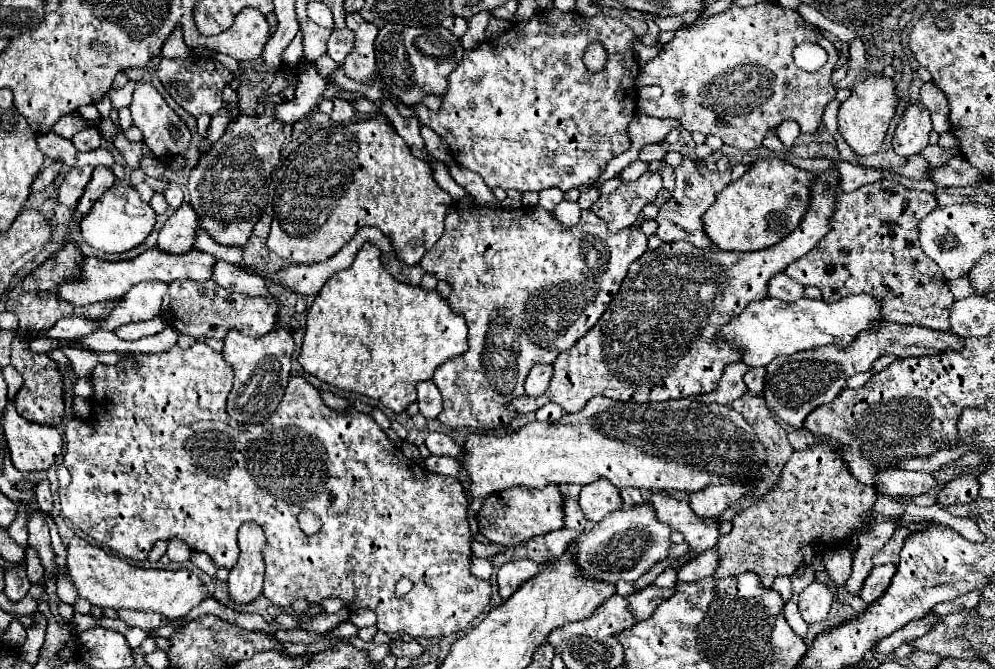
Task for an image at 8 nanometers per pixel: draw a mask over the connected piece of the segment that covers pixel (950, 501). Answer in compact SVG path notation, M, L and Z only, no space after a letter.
M959 477L949 481L937 495L939 507L951 507L951 505L965 505L971 503L973 497L979 493L979 481L975 477Z

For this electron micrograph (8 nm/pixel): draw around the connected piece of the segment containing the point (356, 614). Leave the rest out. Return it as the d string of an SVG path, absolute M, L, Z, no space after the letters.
M363 609L363 611L353 611L351 613L351 621L357 625L358 628L369 627L369 625L373 625L375 621L377 621L377 617L375 617L375 613L373 611L367 611L367 609Z

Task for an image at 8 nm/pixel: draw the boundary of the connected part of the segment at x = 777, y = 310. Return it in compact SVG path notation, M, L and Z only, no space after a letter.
M851 295L837 303L825 303L821 299L797 299L795 303L783 303L781 299L761 299L745 307L745 311L719 329L717 337L739 347L743 361L751 367L765 367L779 355L791 355L797 351L815 349L821 345L847 347L855 335L869 329L881 319L879 301L871 295Z

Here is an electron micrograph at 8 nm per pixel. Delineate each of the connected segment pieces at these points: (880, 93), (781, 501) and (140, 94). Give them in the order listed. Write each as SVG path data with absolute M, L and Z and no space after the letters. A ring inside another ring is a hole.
M865 77L853 87L853 93L847 101L841 103L837 113L839 135L853 149L855 155L875 155L883 147L883 139L887 135L889 123L895 113L895 85L887 77Z
M815 443L811 447L793 451L793 457L785 463L781 471L781 481L769 489L759 501L755 501L749 509L735 515L733 519L733 531L729 535L723 535L717 543L717 549L721 553L719 567L715 571L715 577L729 577L739 575L745 571L755 571L765 587L773 585L773 579L777 575L791 575L799 563L803 563L799 547L801 543L813 543L813 545L845 545L849 531L863 527L863 511L871 509L877 501L877 491L873 485L861 485L847 465L841 461L839 451L831 447L823 447L821 443Z
M137 81L135 83L135 91L133 91L133 103L129 105L131 109L131 117L133 117L133 125L137 125L143 133L143 143L151 149L151 153L157 159L171 159L175 155L181 153L181 149L187 149L191 143L191 133L187 129L187 125L181 121L181 117L165 103L165 99L157 93L157 89L147 83L147 81ZM169 125L177 125L181 129L181 139L173 141L169 135Z

